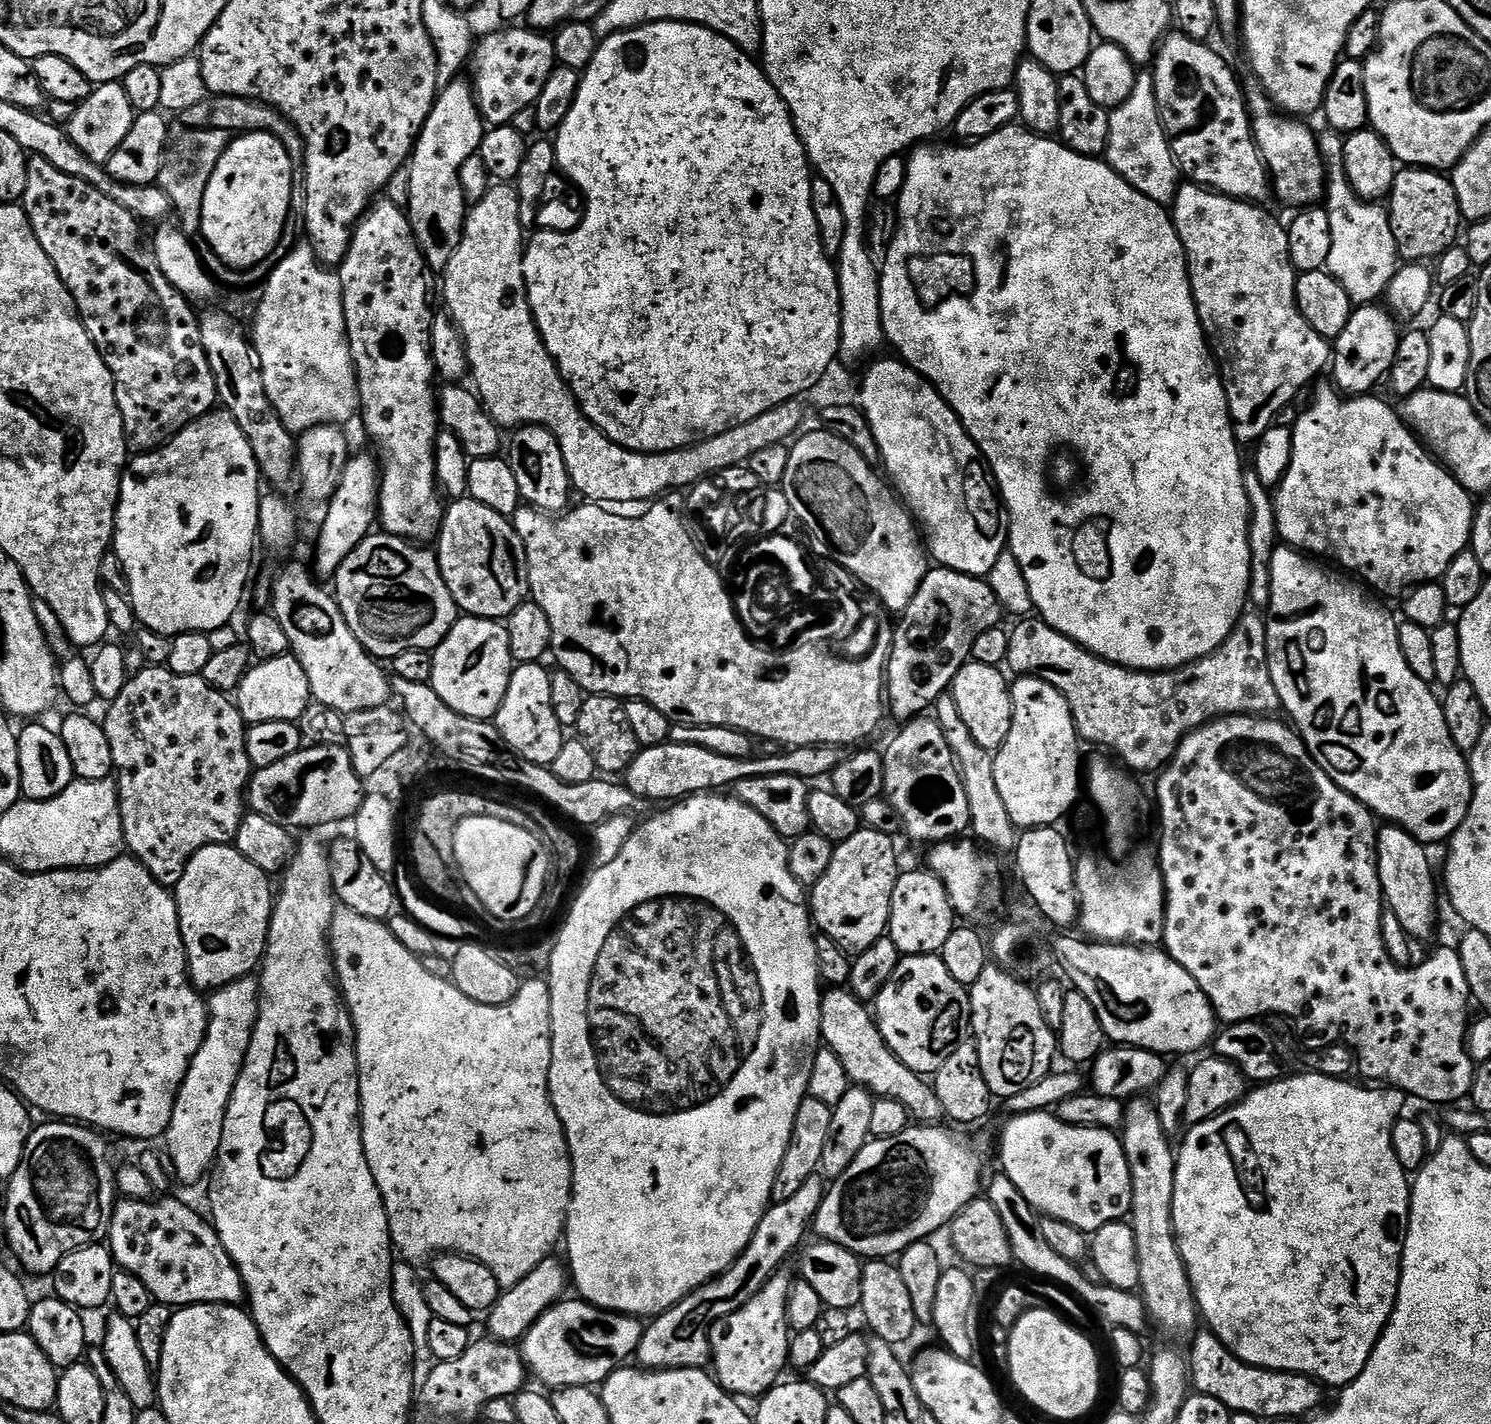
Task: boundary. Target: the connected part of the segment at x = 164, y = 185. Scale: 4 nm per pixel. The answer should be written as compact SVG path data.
M177 127L169 135L168 145L164 148L162 170L158 174L156 184L170 198L172 212L177 216L178 227L185 236L192 238L200 231L202 218L202 202L206 194L206 186L214 174L214 166L218 166L218 158L228 149L233 140L233 133L226 129L190 129Z

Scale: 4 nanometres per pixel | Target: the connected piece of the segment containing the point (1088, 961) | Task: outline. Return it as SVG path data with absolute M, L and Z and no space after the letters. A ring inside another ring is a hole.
M1056 934L1050 940L1055 967L1064 971L1063 979L1075 991L1086 994L1113 1045L1145 1048L1171 1058L1200 1052L1213 1043L1218 1032L1215 1010L1198 982L1167 952L1152 946L1089 943L1079 935L1068 935L1072 934Z

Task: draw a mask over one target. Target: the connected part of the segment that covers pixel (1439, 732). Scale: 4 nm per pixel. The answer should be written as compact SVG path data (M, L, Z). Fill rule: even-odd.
M1278 546L1273 550L1270 562L1270 596L1266 607L1266 623L1268 626L1268 665L1270 678L1274 678L1274 690L1278 690L1278 698L1283 711L1288 711L1287 719L1294 725L1295 731L1303 740L1308 753L1314 762L1334 783L1346 794L1353 796L1358 803L1367 806L1373 817L1388 824L1396 824L1405 828L1408 833L1425 846L1433 846L1439 840L1447 841L1458 830L1458 826L1466 818L1468 807L1472 801L1472 772L1468 768L1465 753L1454 746L1454 738L1450 738L1450 726L1446 726L1444 706L1439 695L1431 692L1429 681L1418 678L1414 670L1406 662L1406 654L1402 654L1402 646L1398 642L1398 620L1395 620L1380 604L1371 600L1373 597L1359 583L1351 579L1339 580L1328 572L1308 564L1309 557L1303 552L1287 546Z

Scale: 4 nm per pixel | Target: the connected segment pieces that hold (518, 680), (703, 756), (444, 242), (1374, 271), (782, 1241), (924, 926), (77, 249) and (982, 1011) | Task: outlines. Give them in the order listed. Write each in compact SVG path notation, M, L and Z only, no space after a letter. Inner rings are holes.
M543 663L516 664L504 695L500 709L496 711L494 723L502 738L526 762L551 766L554 758L562 750L566 739L566 729L554 715L554 702L550 702L550 682L552 672L544 669Z
M659 744L649 748L641 748L639 754L630 762L628 771L623 773L623 783L641 801L648 800L668 800L664 802L679 802L687 800L690 796L711 793L713 790L728 790L738 782L746 778L758 778L759 776L769 776L770 774L790 774L809 782L815 782L819 776L827 777L831 772L843 762L846 755L845 749L831 744L807 744L804 748L789 747L787 750L780 750L777 756L759 756L753 754L748 759L726 758L726 754L714 754L714 750L702 750L702 746L690 746L689 744Z
M456 80L453 84L443 85L442 91L436 97L430 114L424 123L424 129L416 138L416 146L412 149L410 157L410 202L407 206L408 221L412 224L412 233L420 253L424 255L425 265L429 269L443 270L448 267L450 258L460 245L464 236L464 221L466 219L466 204L464 208L464 188L460 185L460 171L468 159L475 157L480 151L480 143L484 137L486 125L484 117L480 114L480 107L476 105L474 88L471 83Z
M1331 130L1321 131L1318 136L1320 156L1324 160L1326 169L1326 207L1330 218L1330 258L1328 259L1327 271L1335 278L1342 290L1352 299L1353 305L1372 306L1376 300L1385 295L1390 282L1398 271L1398 253L1394 242L1394 230L1389 209L1383 203L1364 200L1350 186L1350 182L1344 173L1344 142L1345 137L1339 132Z
M819 1175L812 1176L810 1182L803 1184L788 1201L772 1204L762 1222L758 1222L758 1230L754 1230L754 1238L744 1253L723 1274L691 1292L669 1312L663 1312L645 1327L635 1355L639 1367L645 1370L709 1367L712 1347L708 1341L708 1331L712 1329L712 1324L746 1306L746 1302L750 1302L750 1298L754 1298L754 1294L758 1294L758 1290L762 1290L768 1279L787 1261L784 1259L805 1243L804 1235L813 1227L824 1201L826 1184L823 1182Z
M901 871L896 878L887 936L898 946L904 956L931 956L938 954L946 946L952 929L957 927L958 917L952 909L946 886L932 872Z
M32 156L29 159L26 194L22 201L22 207L25 214L28 215L28 221L38 238L38 242L42 242L42 250L46 250L50 262L54 262L54 266L58 270L58 274L62 278L62 282L66 286L69 297L76 309L77 316L86 326L94 346L102 354L102 358L114 378L118 410L122 414L122 426L124 427L124 436L128 439L129 449L136 454L151 452L152 449L159 448L161 444L167 444L173 436L177 436L190 422L194 422L208 412L213 411L218 404L216 383L214 382L214 374L210 370L208 356L202 346L198 312L191 308L193 305L190 303L189 297L181 294L162 274L155 255L150 251L146 240L140 237L141 221L137 220L135 216L131 216L122 206L118 206L118 202L114 202L106 194L102 194L102 190L82 182L82 178L74 178L70 174L62 174L62 170L58 170L58 166L50 166L50 162L46 162L40 156Z
M989 966L978 974L978 982L970 985L972 1015L970 1017L971 1035L976 1041L978 1058L982 1062L982 1074L990 1086L993 1097L1007 1098L1034 1086L1053 1071L1052 1059L1058 1056L1058 1036L1052 1027L1042 1018L1035 991L1025 981L1004 971L999 966Z

